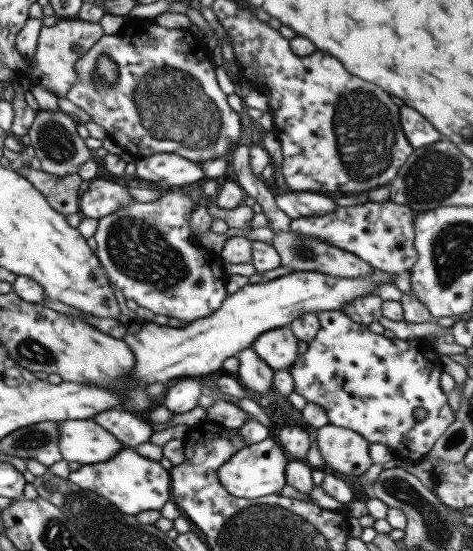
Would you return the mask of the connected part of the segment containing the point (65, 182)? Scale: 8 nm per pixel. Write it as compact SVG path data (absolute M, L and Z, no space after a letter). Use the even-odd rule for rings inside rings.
M21 167L19 174L25 176L31 184L45 196L47 202L65 218L67 215L79 212L79 198L81 190L79 185L82 178L78 173L58 177L41 169L35 170L29 167Z

